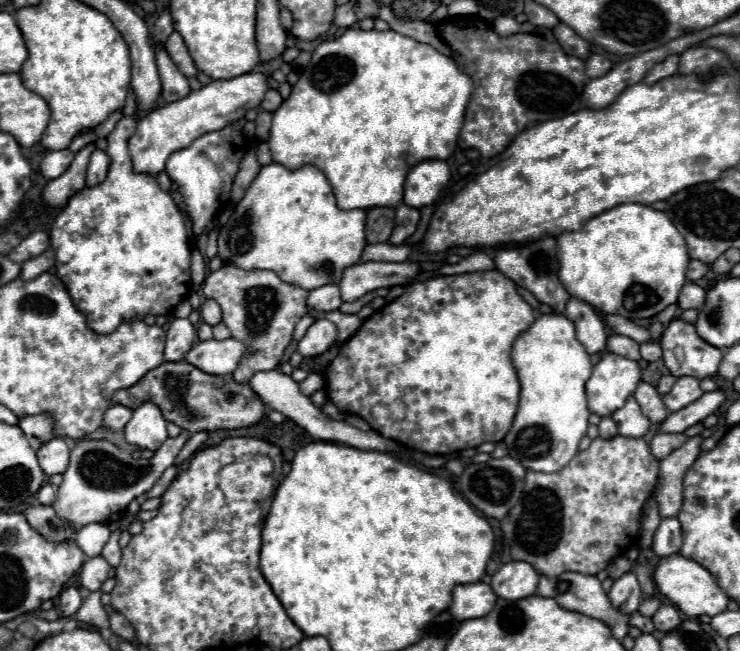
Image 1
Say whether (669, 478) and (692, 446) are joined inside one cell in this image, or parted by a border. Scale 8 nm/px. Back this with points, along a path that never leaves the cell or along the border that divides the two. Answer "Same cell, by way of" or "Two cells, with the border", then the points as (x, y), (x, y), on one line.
Same cell, by way of (684, 462)

